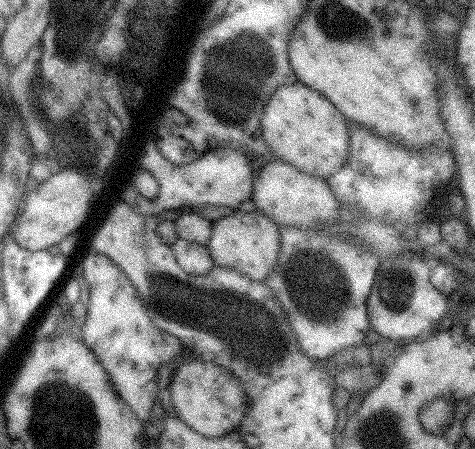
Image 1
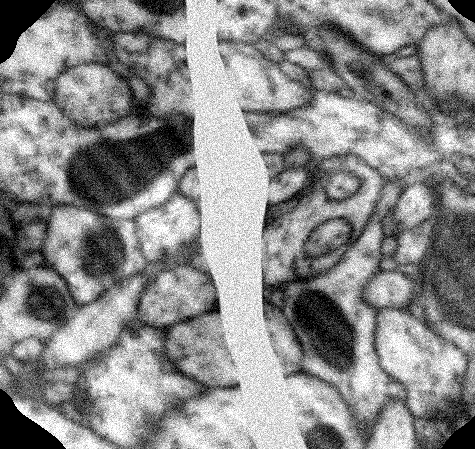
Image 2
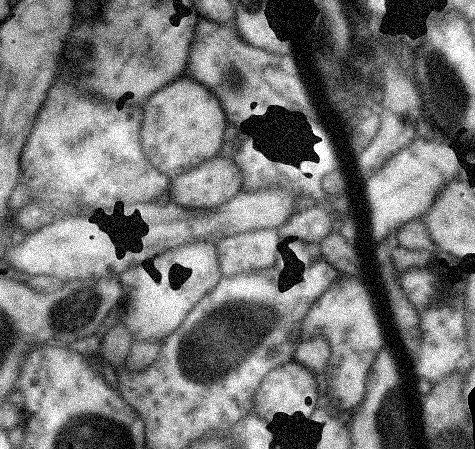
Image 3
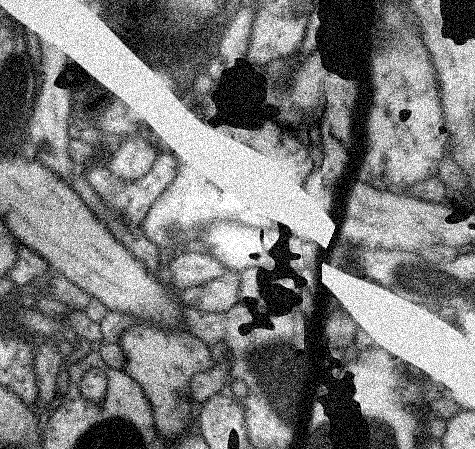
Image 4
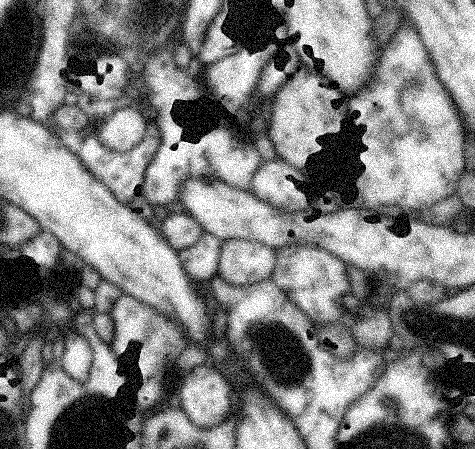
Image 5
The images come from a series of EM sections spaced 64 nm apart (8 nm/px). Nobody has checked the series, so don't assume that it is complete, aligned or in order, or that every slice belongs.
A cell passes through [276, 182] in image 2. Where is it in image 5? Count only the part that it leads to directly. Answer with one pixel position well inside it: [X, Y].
[181, 231]

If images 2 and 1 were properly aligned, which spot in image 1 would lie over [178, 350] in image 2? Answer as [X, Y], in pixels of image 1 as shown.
[327, 155]

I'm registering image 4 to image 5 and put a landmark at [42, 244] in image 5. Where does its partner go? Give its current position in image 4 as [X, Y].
[42, 280]

